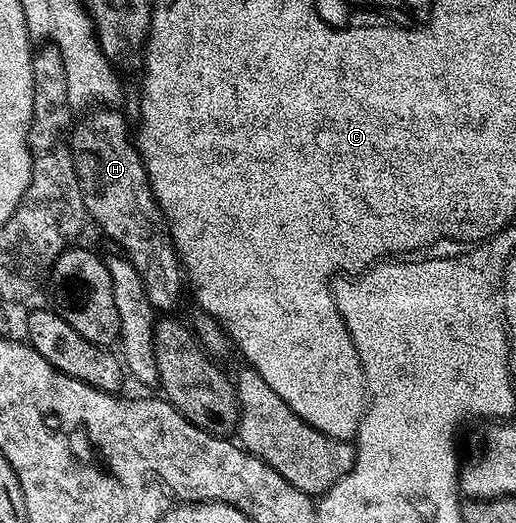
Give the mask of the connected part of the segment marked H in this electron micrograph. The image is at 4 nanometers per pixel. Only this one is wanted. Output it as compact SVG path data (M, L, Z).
M106 106L94 110L87 120L79 119L70 134L70 149L74 155L74 169L78 175L78 189L82 191L86 215L98 223L98 228L114 244L119 244L121 255L129 260L140 274L146 287L148 302L162 314L170 314L178 304L178 291L184 288L184 272L180 267L178 253L174 250L174 240L170 237L170 227L150 189L150 179L142 165L142 156L135 141L126 137L126 120L113 107Z

